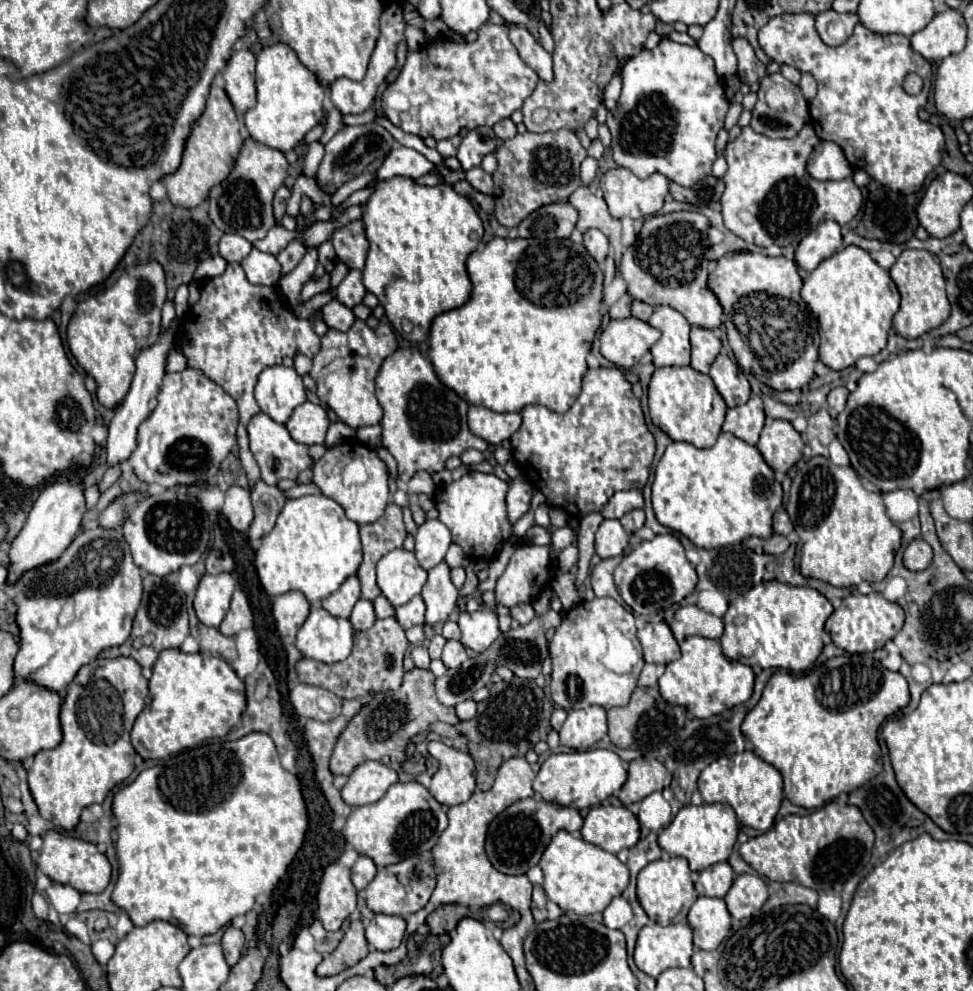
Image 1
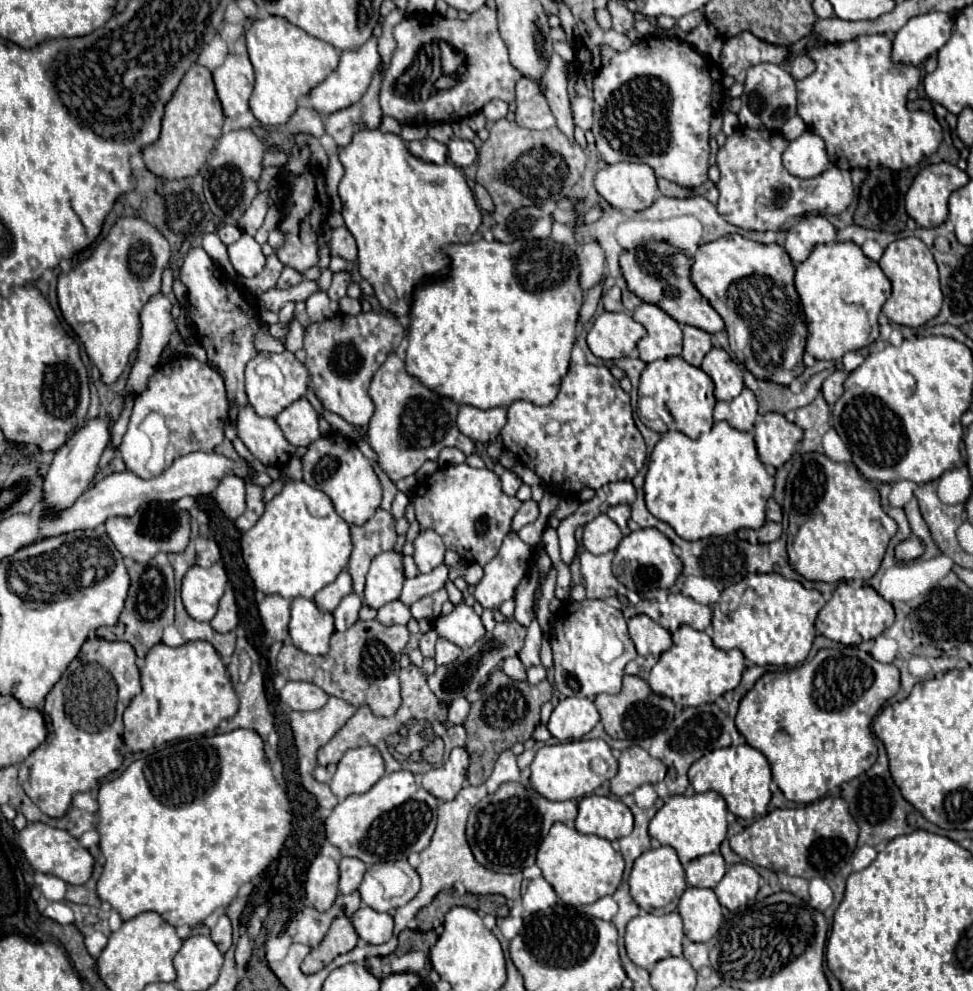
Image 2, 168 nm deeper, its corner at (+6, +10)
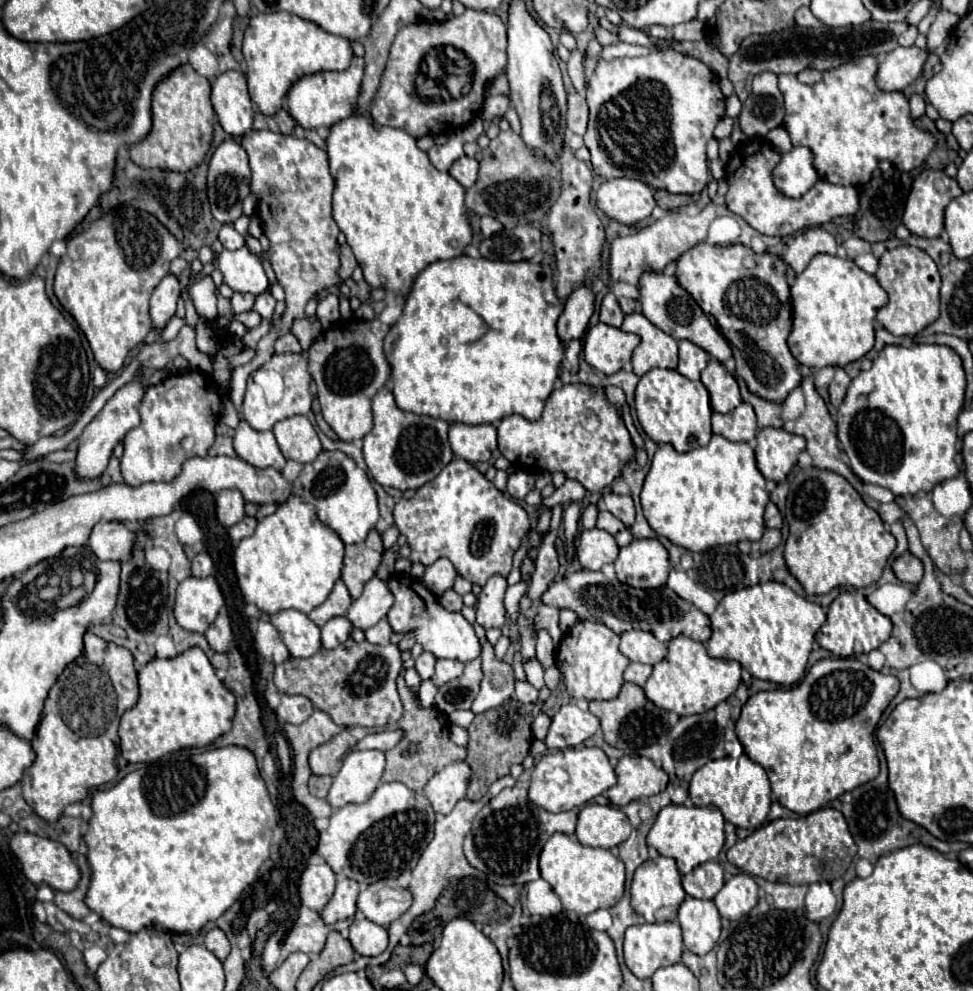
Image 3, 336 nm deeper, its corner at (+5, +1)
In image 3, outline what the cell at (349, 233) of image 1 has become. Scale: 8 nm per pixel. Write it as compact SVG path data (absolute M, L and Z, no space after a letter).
M342 244L342 246L340 246L340 268L338 268L338 276L340 276L342 280L350 278L356 266L358 266L358 264L356 264L356 258L354 258L354 254L352 254L352 248L350 248L348 244Z

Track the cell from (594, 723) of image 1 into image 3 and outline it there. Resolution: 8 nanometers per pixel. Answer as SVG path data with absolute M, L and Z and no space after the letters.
M566 704L552 718L552 726L544 742L548 750L564 750L582 744L594 736L598 728L600 720L592 712L580 710L576 704Z

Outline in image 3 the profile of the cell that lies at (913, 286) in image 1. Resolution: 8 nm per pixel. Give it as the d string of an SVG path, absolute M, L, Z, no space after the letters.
M900 246L880 258L876 280L888 292L888 306L878 310L878 322L894 336L918 334L940 316L940 274L934 260L920 248Z

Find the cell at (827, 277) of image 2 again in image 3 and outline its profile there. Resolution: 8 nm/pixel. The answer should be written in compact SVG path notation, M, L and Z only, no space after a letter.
M816 254L808 268L796 276L792 294L794 328L788 338L794 358L808 368L846 366L868 354L874 346L876 312L888 304L884 288L850 258Z

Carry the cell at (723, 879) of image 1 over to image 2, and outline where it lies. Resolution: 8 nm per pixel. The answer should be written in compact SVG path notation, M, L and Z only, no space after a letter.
M709 853L703 857L693 859L687 867L687 883L693 887L709 887L713 889L725 875L727 865L721 857L721 853Z

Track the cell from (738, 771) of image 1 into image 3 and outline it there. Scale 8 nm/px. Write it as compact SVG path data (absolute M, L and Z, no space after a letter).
M742 754L736 762L736 758L720 758L706 762L696 774L692 776L690 782L690 798L696 806L708 806L714 804L720 808L724 818L732 822L738 828L748 828L754 830L764 824L768 812L770 812L770 780L766 770L752 762L746 754Z

